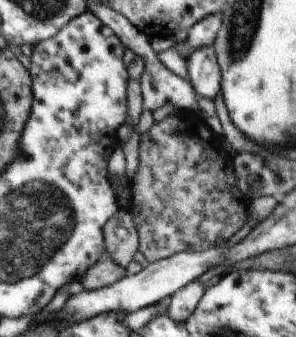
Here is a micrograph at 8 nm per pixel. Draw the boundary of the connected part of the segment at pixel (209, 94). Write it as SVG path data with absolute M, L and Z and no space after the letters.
M212 47L195 50L186 60L187 78L198 98L214 98L221 91L221 68Z

